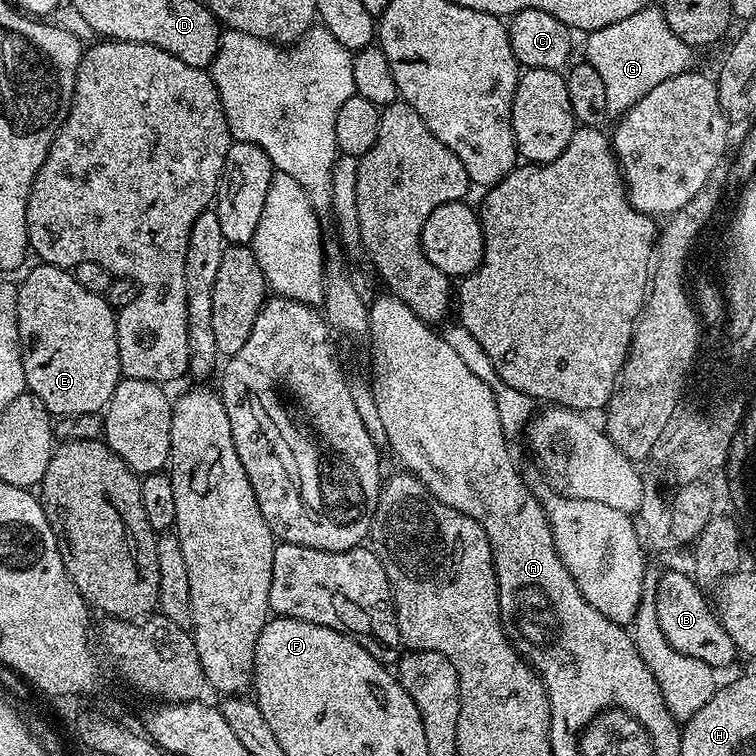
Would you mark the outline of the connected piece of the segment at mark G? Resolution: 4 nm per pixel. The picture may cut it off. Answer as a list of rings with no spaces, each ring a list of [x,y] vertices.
[[[656,6],[632,12],[630,18],[589,32],[585,40],[588,41],[584,44],[583,59],[598,70],[606,86],[606,110],[612,118],[630,111],[658,82],[666,82],[666,78],[674,78],[693,67],[694,50],[666,26],[664,13]]]

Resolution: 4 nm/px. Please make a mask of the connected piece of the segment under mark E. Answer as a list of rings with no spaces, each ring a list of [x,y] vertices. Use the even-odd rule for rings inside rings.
[[[43,262],[37,265],[37,268],[29,267],[23,273],[24,281],[18,284],[18,338],[27,391],[42,398],[42,406],[46,406],[46,410],[56,418],[103,413],[122,379],[116,333],[117,313],[104,296],[86,290],[86,286],[82,286],[67,267],[59,268]]]

